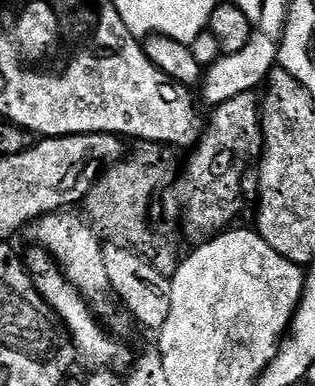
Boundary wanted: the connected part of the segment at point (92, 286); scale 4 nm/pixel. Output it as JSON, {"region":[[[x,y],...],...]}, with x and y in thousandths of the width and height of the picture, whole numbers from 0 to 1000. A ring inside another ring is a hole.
{"region":[[[168,552],[130,557],[98,580],[95,601],[203,689],[197,712],[254,754],[270,782],[321,829],[340,832],[368,816],[371,788],[356,767],[356,741],[337,718],[337,687],[324,676],[330,653],[308,601],[251,554]],[[359,785],[359,788],[356,788]],[[368,793],[368,795],[365,795]]]}

